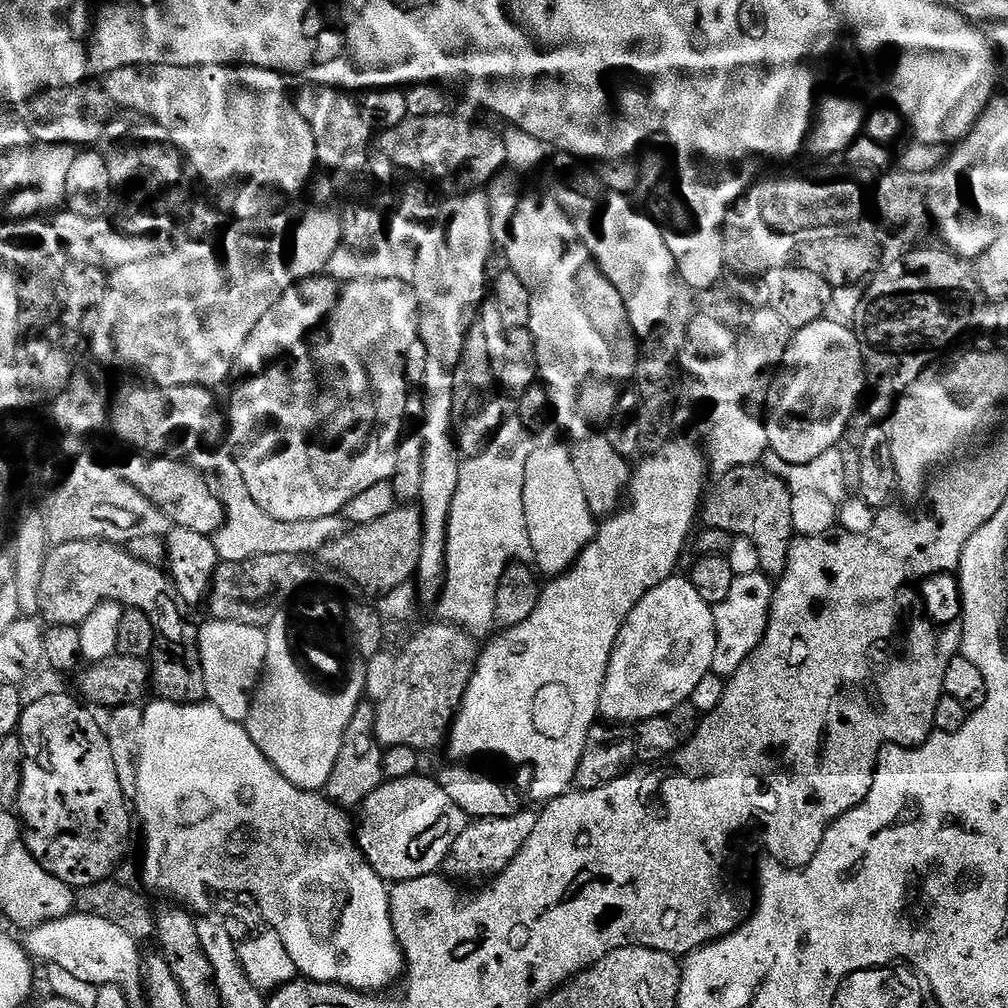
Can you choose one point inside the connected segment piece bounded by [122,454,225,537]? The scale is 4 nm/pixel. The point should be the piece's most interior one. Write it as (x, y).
(179, 490)

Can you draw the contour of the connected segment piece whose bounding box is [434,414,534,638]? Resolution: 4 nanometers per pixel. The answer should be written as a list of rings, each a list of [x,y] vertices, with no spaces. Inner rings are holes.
[[[515,414],[505,415],[504,423],[494,435],[483,452],[469,456],[460,465],[458,490],[454,490],[454,502],[450,506],[450,522],[446,538],[446,562],[444,563],[444,588],[441,590],[434,607],[441,621],[457,624],[471,636],[488,638],[497,627],[494,602],[502,574],[510,565],[532,560],[530,534],[526,526],[526,510],[522,502],[526,458],[530,458],[534,433]]]

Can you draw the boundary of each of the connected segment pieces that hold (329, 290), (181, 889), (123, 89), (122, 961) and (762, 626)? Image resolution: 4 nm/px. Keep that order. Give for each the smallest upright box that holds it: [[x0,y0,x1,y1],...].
[[235,274,341,374],[134,698,406,994],[102,64,317,218],[22,910,145,1006],[712,572,773,678]]

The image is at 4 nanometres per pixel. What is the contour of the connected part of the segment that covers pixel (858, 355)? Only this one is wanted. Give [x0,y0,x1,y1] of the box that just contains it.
[766,318,865,464]

